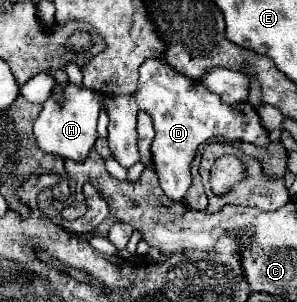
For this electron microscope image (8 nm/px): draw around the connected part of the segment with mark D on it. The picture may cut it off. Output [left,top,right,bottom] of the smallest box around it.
[136,60,270,202]

